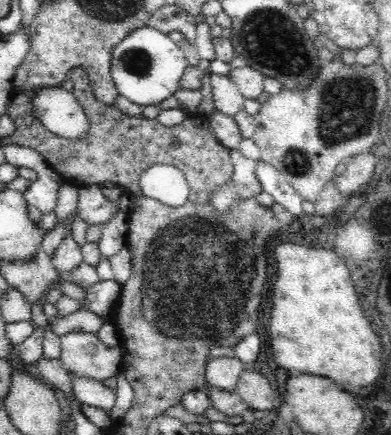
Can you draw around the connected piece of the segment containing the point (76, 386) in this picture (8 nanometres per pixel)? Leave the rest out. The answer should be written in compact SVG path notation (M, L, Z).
M66 371L72 380L73 391L82 404L110 410L116 399L116 389L106 387L103 382L91 377L84 377L75 371Z

